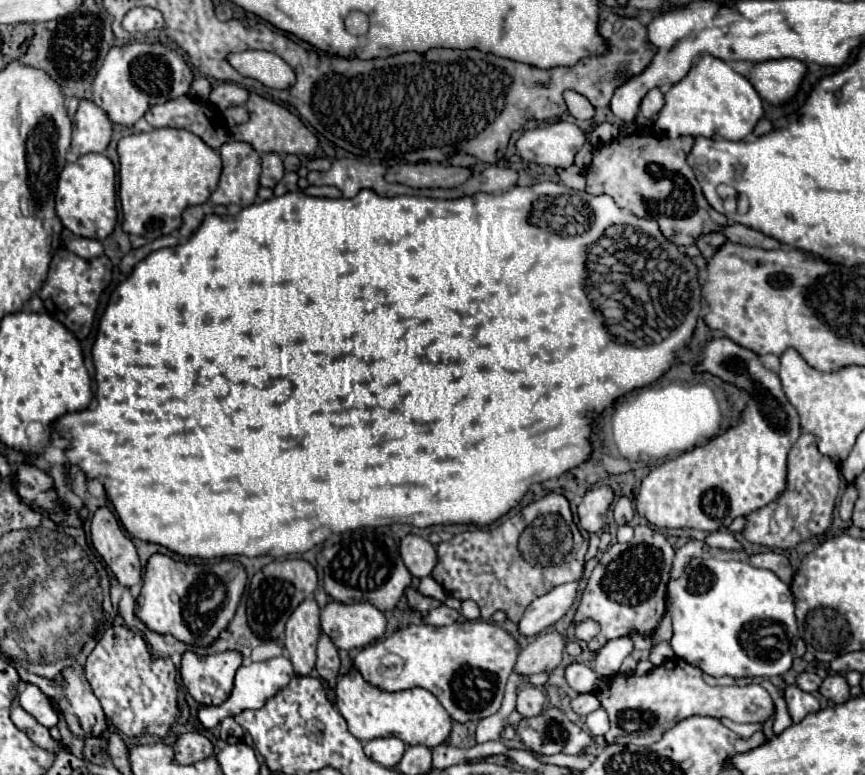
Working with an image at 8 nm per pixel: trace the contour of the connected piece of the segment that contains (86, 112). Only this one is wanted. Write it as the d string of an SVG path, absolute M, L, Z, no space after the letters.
M81 99L73 117L71 151L75 155L103 153L111 141L111 121L91 99Z

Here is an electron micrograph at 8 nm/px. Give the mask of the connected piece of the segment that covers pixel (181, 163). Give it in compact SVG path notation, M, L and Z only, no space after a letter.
M151 129L149 133L137 133L119 141L119 199L123 214L123 231L145 237L147 241L175 233L183 219L183 211L193 205L207 203L215 191L221 175L221 157L215 149L205 145L197 135L185 129Z

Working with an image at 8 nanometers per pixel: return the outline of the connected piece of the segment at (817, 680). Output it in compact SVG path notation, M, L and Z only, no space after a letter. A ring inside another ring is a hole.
M805 671L805 673L801 673L799 679L797 679L797 685L799 685L803 691L807 691L807 693L817 691L817 689L821 687L821 683L823 683L823 679L821 679L817 673L813 673L813 671Z

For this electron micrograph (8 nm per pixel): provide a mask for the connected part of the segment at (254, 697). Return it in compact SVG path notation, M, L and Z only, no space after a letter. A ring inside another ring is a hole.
M275 657L275 659L267 659L267 661L259 661L259 663L249 663L249 665L241 665L239 671L235 673L235 681L233 681L233 689L229 699L219 705L219 707L203 707L199 711L199 721L203 727L211 729L215 727L223 717L233 717L245 709L261 709L267 699L275 697L283 687L287 687L287 683L291 681L291 677L295 675L295 669L291 665L291 661L287 657Z

